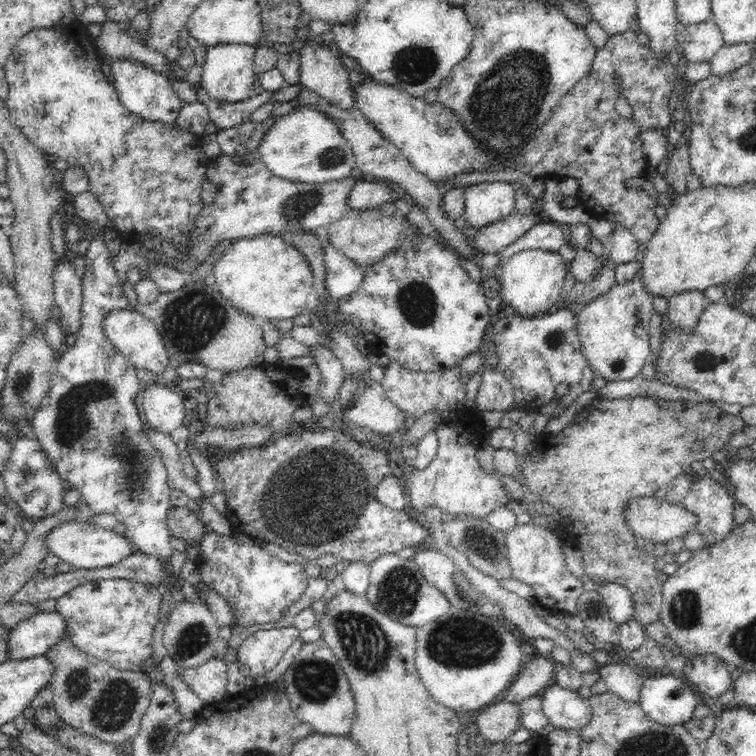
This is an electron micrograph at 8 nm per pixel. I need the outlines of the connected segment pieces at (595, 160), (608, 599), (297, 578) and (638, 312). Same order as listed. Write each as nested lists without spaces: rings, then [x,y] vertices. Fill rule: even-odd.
[[[632,30],[614,35],[608,39],[604,48],[596,51],[589,74],[562,96],[560,102],[554,106],[552,116],[534,132],[534,138],[522,146],[519,158],[512,168],[539,178],[576,178],[579,184],[578,204],[585,212],[598,219],[608,219],[621,224],[635,236],[639,244],[642,244],[654,236],[661,218],[655,213],[657,200],[642,187],[630,183],[632,178],[643,176],[649,167],[642,151],[642,141],[638,139],[637,134],[647,128],[666,131],[672,124],[668,99],[672,94],[677,74],[668,60],[656,58],[650,48],[639,44],[637,36]],[[620,94],[632,107],[631,120],[616,111],[616,99]]]
[[[598,583],[597,590],[603,598],[608,614],[614,625],[617,627],[624,624],[624,621],[633,618],[633,600],[630,591],[616,583]]]
[[[205,533],[199,544],[200,552],[195,562],[200,578],[231,606],[238,626],[250,627],[283,620],[284,612],[290,604],[300,600],[312,579],[306,574],[305,565],[282,562],[262,546],[242,543],[235,535]]]
[[[640,273],[635,274],[632,280],[624,284],[615,284],[603,296],[590,301],[576,314],[577,335],[583,346],[583,355],[588,366],[593,369],[596,376],[608,381],[632,380],[641,373],[642,368],[650,362],[650,318],[654,314],[654,298],[646,292],[641,281]]]

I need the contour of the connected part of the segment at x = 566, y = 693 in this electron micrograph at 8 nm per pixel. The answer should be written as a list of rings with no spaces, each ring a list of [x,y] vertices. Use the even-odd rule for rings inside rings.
[[[553,682],[540,693],[540,697],[546,718],[556,728],[580,731],[592,718],[587,699],[578,691],[562,688]]]

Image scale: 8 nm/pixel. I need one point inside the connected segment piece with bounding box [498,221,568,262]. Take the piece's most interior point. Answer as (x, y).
(550, 235)

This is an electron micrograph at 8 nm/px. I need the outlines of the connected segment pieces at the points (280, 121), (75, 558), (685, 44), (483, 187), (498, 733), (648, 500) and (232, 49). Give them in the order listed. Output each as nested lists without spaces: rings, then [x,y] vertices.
[[[296,106],[288,114],[277,117],[265,132],[256,153],[274,176],[298,183],[342,180],[357,173],[355,155],[338,125],[327,113],[311,106]]]
[[[64,522],[58,528],[52,528],[45,540],[46,549],[56,555],[60,562],[68,563],[73,569],[96,569],[114,566],[120,560],[136,552],[133,544],[126,536],[119,536],[116,532],[105,530],[92,522]]]
[[[716,23],[681,27],[677,35],[677,50],[688,62],[711,62],[714,55],[724,46],[723,35]]]
[[[480,182],[462,187],[465,194],[463,212],[467,231],[494,224],[515,211],[515,189],[512,182]]]
[[[498,700],[478,712],[474,720],[481,736],[491,743],[506,741],[521,726],[521,712],[518,704]]]
[[[654,497],[636,498],[629,502],[625,511],[628,526],[640,542],[652,542],[656,546],[670,542],[672,538],[681,538],[697,528],[698,518],[694,512],[680,504],[669,504]]]
[[[218,44],[207,48],[205,62],[202,64],[202,89],[214,100],[240,102],[264,92],[259,76],[254,73],[254,45]]]

